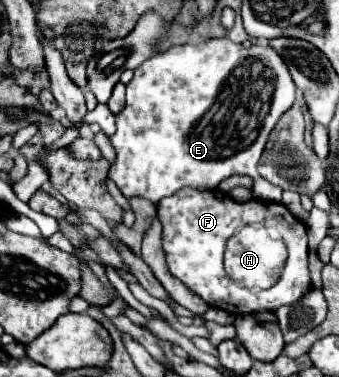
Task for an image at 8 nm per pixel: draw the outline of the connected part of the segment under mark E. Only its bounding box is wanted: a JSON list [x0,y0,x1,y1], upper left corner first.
[108,39,296,203]

